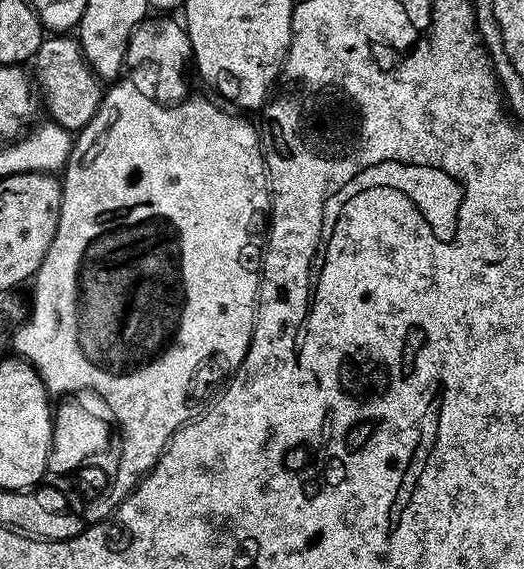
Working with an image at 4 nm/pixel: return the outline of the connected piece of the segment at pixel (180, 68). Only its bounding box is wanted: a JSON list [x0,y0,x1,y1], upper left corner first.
[126,16,192,106]

